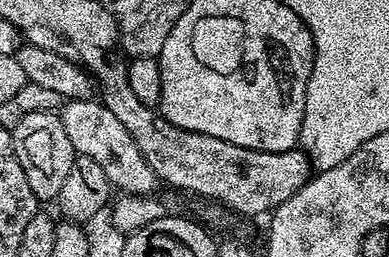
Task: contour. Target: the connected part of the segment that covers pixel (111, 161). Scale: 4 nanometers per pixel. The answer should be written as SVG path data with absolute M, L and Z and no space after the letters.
M93 97L75 98L61 107L60 117L64 133L68 135L68 140L72 140L75 155L100 164L100 169L104 171L104 176L108 176L115 191L150 196L157 191L154 189L159 189L158 177L144 160L140 148L136 148L136 140L132 140L128 128L124 128L124 124L120 124L120 120L108 112L105 102Z

